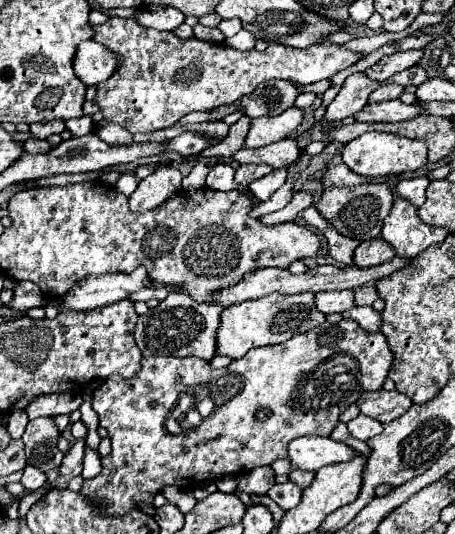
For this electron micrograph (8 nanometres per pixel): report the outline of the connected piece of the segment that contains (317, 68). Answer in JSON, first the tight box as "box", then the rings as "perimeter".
{"box":[93,17,363,133],"perimeter":[[[111,17],[101,25],[93,25],[93,41],[105,45],[109,51],[113,51],[119,57],[119,67],[111,79],[97,85],[95,103],[99,105],[103,117],[107,121],[119,123],[131,133],[151,133],[165,127],[175,125],[181,117],[185,117],[191,111],[211,111],[215,107],[235,103],[241,97],[249,95],[259,83],[269,79],[285,79],[299,85],[317,83],[321,79],[331,79],[341,69],[357,63],[363,53],[349,51],[339,45],[331,43],[313,43],[305,49],[295,49],[287,45],[269,45],[265,51],[237,51],[229,47],[227,43],[209,43],[199,41],[195,37],[191,39],[179,39],[171,31],[157,31],[137,25],[133,19],[125,17]]]}

